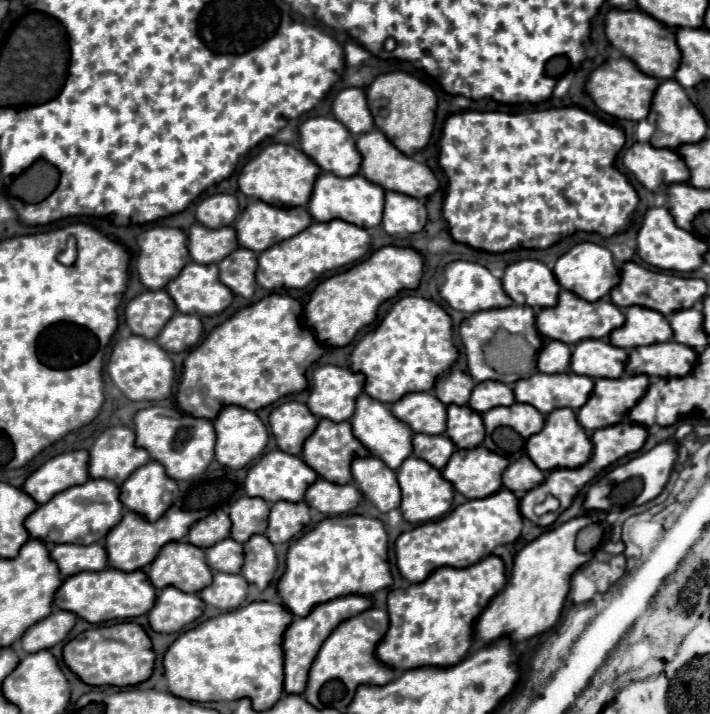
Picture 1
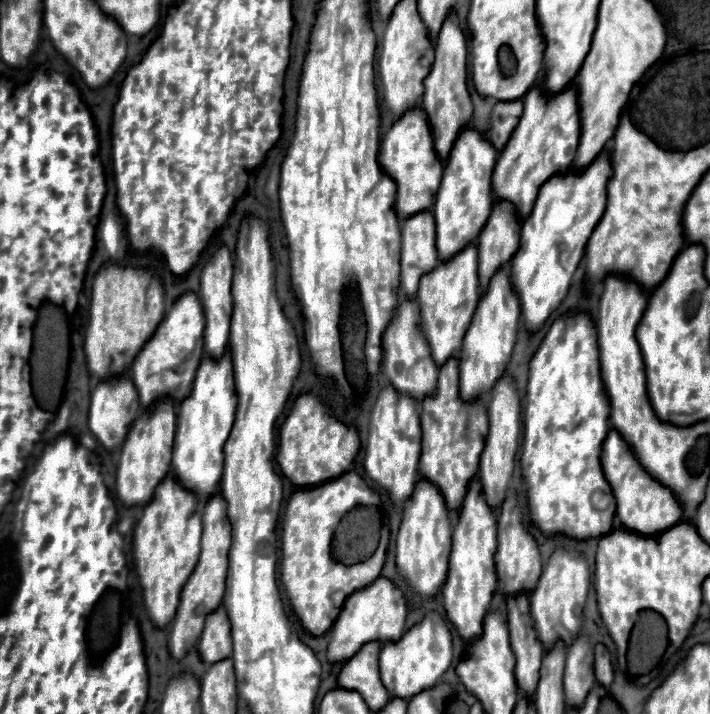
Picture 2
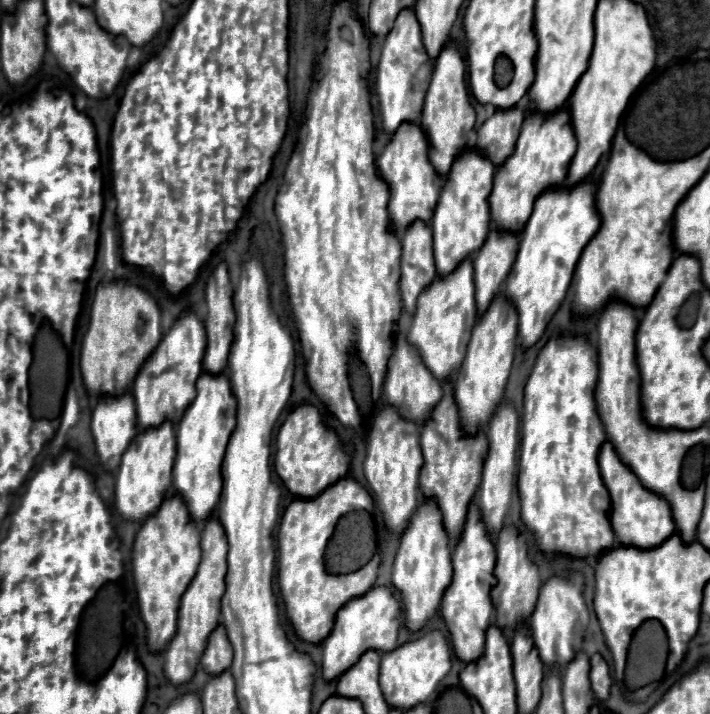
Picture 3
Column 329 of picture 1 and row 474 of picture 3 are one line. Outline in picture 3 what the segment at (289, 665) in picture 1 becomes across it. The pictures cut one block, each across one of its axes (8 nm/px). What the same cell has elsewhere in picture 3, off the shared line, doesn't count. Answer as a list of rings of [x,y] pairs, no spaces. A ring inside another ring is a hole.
[[[608,442],[602,444],[598,464],[600,464],[602,480],[610,492],[610,500],[612,500],[610,524],[618,536],[618,542],[634,544],[640,548],[660,546],[676,530],[676,524],[672,524],[672,508],[668,508],[668,502],[662,496],[648,492],[640,484],[640,480],[636,480],[636,474],[616,456],[616,450],[612,448],[612,444]]]

